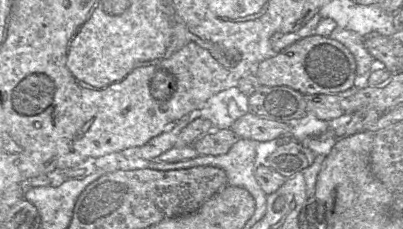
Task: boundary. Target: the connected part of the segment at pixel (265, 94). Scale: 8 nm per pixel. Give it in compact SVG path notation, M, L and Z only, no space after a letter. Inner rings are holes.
M264 86L249 96L250 112L270 120L288 122L307 111L304 94L288 86Z

